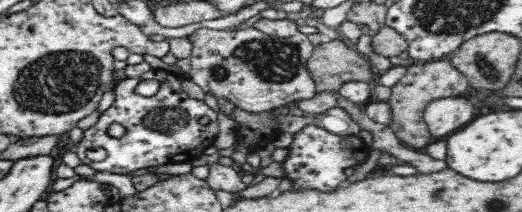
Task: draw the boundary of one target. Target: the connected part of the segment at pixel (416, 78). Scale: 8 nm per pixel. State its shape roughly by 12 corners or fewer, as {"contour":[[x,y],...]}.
{"contour":[[447,58],[413,64],[391,87],[389,126],[422,151],[438,141],[424,121],[437,99],[470,84]]}

